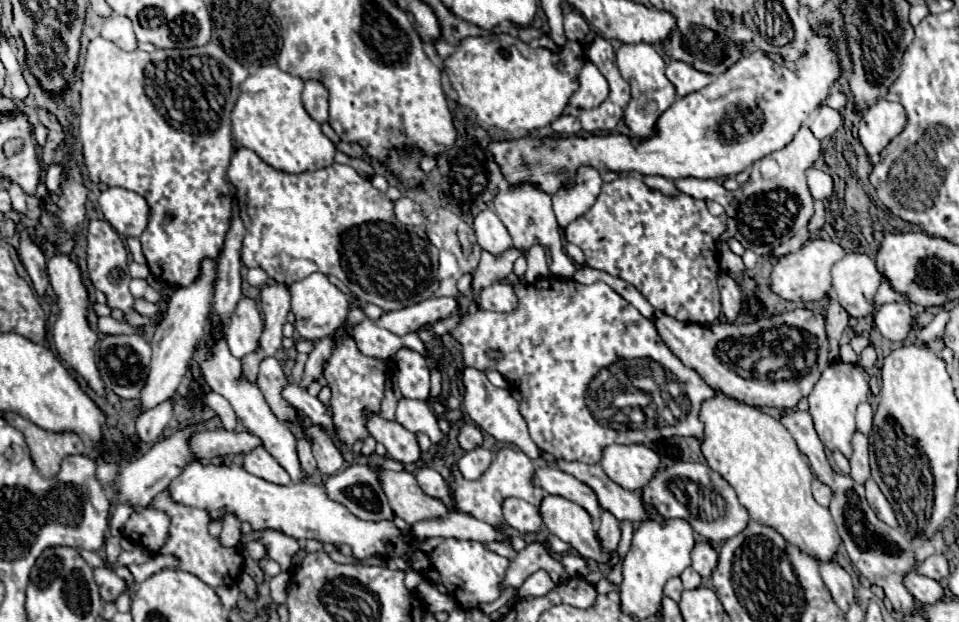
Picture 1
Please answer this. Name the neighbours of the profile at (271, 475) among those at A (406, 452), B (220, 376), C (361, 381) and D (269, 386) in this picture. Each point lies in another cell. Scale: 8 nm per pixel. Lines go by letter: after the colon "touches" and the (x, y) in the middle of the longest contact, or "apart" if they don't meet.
A: apart
B: touches (279, 463)
C: apart
D: apart

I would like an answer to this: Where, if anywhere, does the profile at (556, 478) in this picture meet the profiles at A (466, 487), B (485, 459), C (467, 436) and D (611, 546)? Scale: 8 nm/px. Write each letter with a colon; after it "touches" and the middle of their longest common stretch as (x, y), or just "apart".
A: touches (535, 483)
B: apart
C: apart
D: touches (599, 518)

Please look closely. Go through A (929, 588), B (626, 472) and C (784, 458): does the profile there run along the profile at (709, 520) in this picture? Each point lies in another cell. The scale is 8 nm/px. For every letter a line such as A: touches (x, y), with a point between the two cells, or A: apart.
A: apart
B: touches (652, 478)
C: touches (731, 486)

